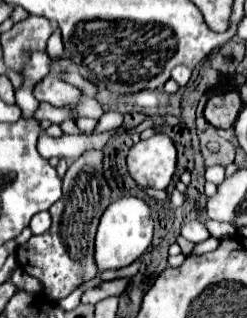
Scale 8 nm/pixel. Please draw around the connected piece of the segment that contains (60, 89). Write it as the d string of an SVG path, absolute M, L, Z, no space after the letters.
M60 59L60 61L52 61L52 71L50 75L46 75L36 87L34 87L34 97L38 101L46 101L54 107L66 107L66 105L72 105L76 103L78 95L80 95L80 89L70 85L70 83L64 83L60 81L56 75L60 71L64 71L66 67L70 65L68 59Z

